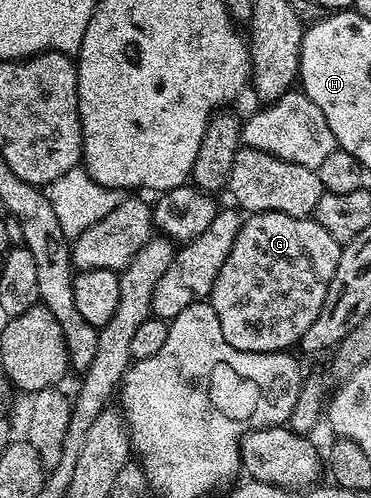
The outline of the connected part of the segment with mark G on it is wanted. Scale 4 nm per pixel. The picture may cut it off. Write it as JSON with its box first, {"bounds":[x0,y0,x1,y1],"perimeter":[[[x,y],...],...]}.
{"bounds":[209,212,341,353],"perimeter":[[[270,212],[250,214],[239,229],[233,251],[229,251],[209,298],[209,304],[217,311],[225,343],[237,347],[237,351],[250,353],[277,353],[290,350],[290,345],[298,346],[325,303],[333,271],[337,271],[340,248],[341,242],[311,217]]]}

